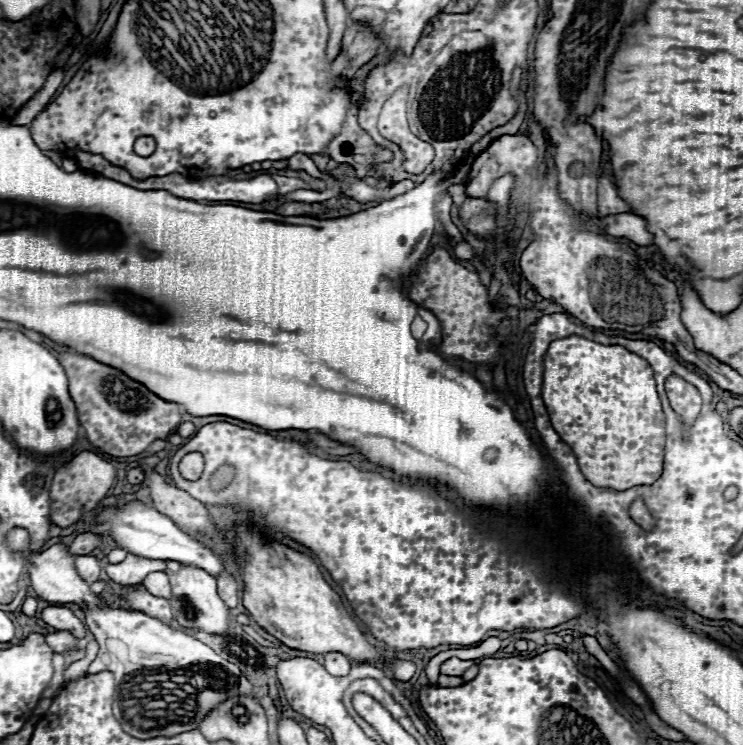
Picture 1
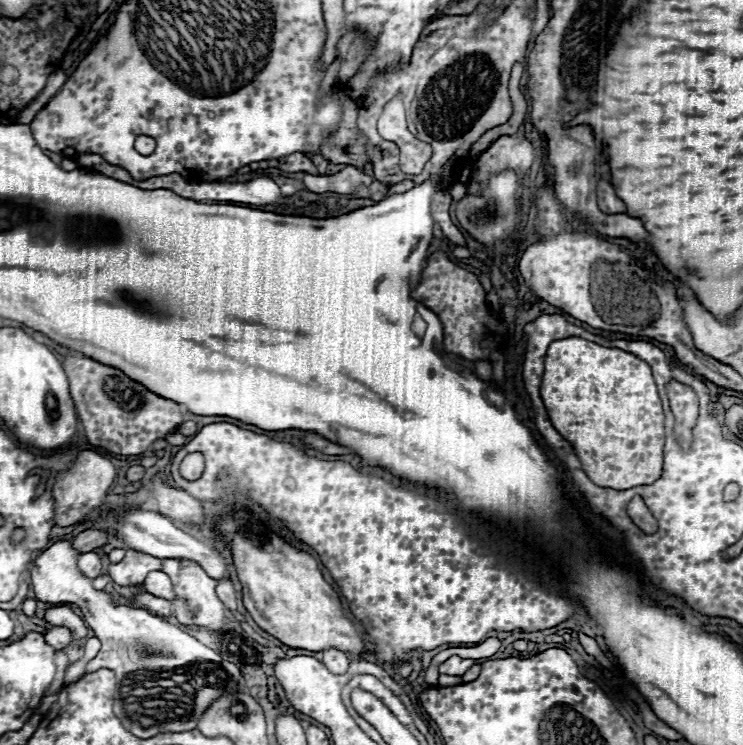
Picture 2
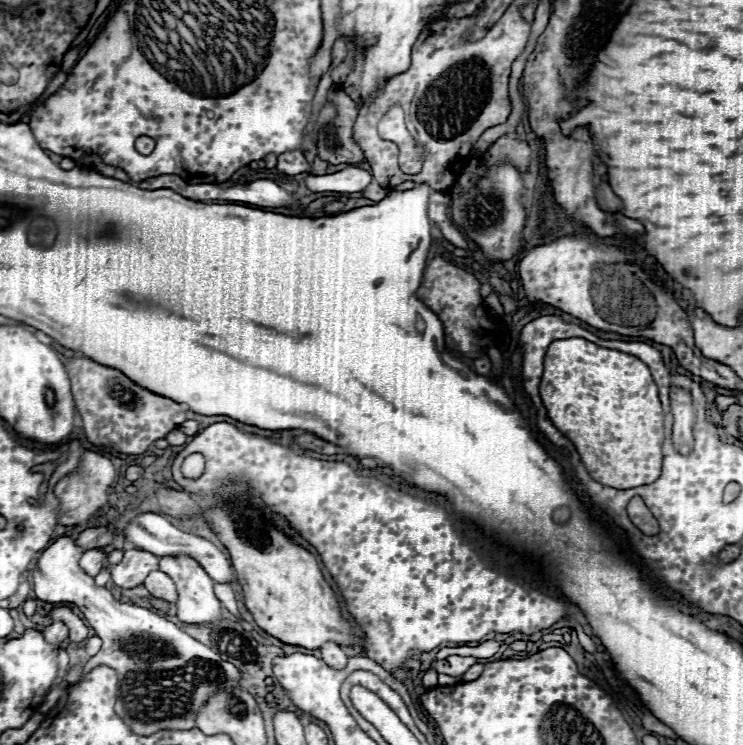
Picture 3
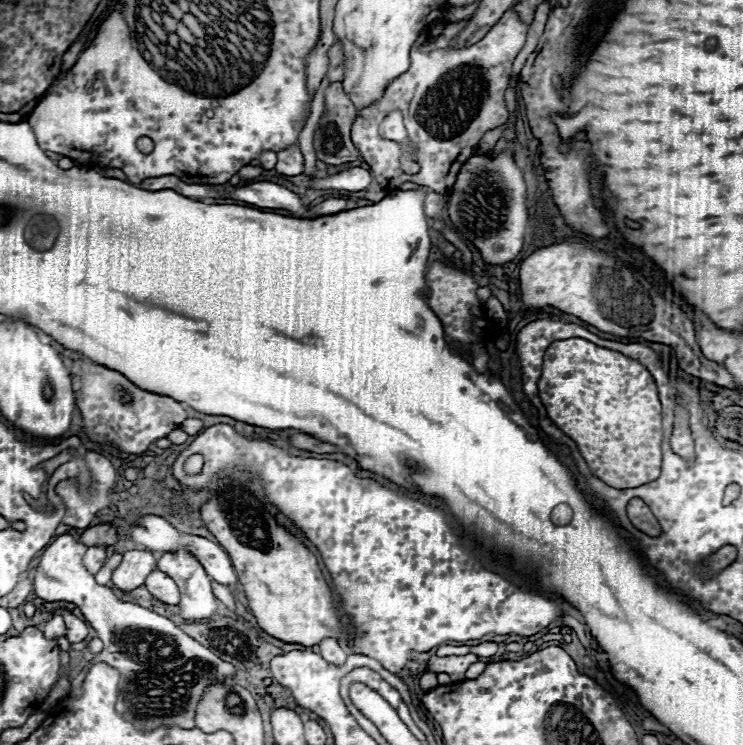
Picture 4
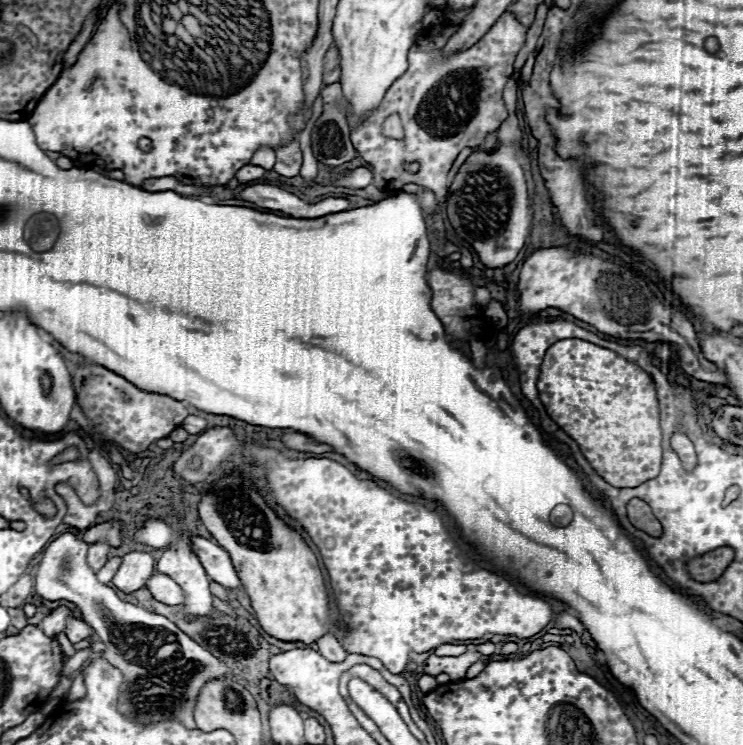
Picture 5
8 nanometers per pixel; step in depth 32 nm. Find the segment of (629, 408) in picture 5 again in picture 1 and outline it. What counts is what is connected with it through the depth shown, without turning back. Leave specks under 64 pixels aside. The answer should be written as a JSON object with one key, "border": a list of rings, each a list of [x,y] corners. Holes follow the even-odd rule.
{"border":[[[568,336],[550,344],[543,365],[544,404],[550,422],[562,440],[574,450],[584,476],[594,486],[614,490],[654,484],[662,474],[664,412],[648,362],[622,346],[604,346],[582,336]]]}

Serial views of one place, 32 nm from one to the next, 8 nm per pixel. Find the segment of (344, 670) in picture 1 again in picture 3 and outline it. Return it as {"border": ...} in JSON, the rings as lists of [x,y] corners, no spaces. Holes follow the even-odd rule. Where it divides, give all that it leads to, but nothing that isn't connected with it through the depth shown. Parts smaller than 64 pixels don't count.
{"border":[[[326,642],[326,644],[320,648],[320,652],[322,652],[324,662],[328,662],[328,666],[332,666],[332,668],[336,668],[336,670],[344,668],[346,662],[348,662],[346,650],[342,650],[342,648],[340,648],[338,644],[334,644],[334,642]]]}

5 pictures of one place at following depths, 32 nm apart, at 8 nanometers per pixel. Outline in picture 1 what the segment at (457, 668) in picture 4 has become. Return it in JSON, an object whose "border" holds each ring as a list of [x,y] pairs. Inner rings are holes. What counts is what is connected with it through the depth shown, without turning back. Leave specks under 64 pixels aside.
{"border":[[[450,658],[440,666],[440,672],[446,676],[462,676],[470,666],[474,664],[474,660],[460,660],[460,658]]]}

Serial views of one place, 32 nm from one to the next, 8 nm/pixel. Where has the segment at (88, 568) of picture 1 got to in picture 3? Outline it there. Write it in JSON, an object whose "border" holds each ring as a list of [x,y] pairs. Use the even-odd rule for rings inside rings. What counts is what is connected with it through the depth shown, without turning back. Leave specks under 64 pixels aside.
{"border":[[[102,548],[86,550],[84,556],[82,556],[82,560],[80,560],[80,566],[82,566],[88,574],[96,576],[96,574],[100,572],[100,568],[102,568],[102,560],[104,560],[104,558],[106,558],[106,554],[104,554]]]}

